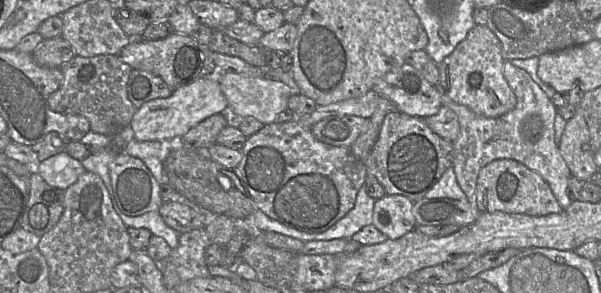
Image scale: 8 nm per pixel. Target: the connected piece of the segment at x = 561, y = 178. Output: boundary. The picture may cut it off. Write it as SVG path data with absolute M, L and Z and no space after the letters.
M505 61L503 74L516 95L517 103L513 110L500 117L480 116L442 93L442 105L457 115L460 124L459 136L453 142L453 169L457 182L468 201L475 203L480 170L497 159L515 160L537 172L548 183L561 207L566 209L572 202L568 196L568 182L572 173L555 142L557 107L525 70Z

